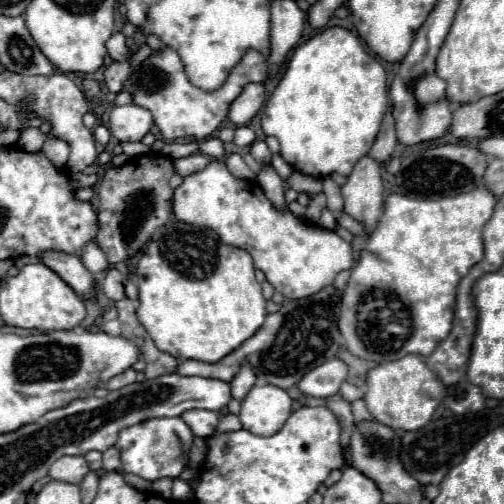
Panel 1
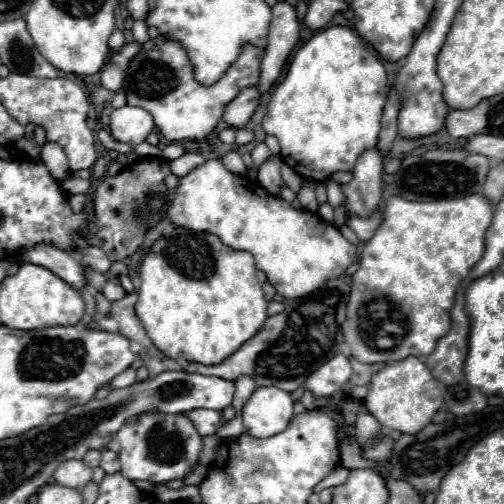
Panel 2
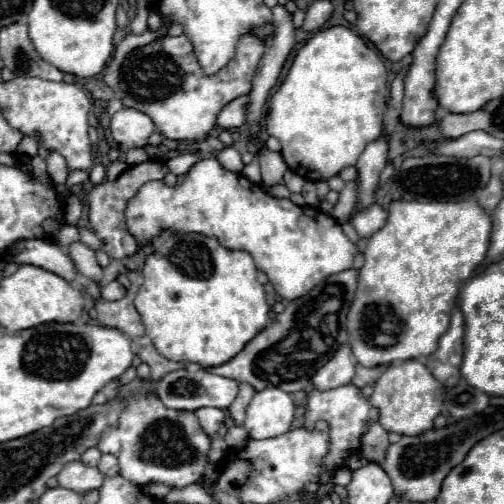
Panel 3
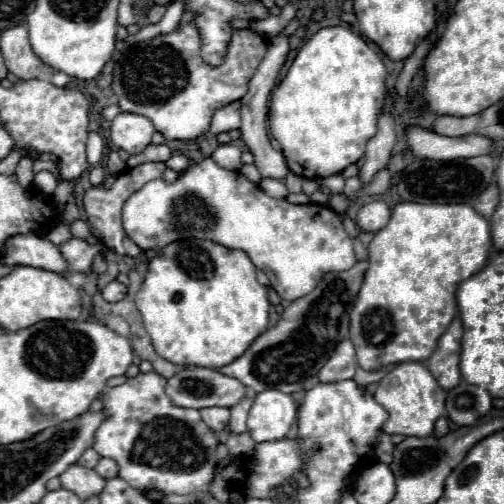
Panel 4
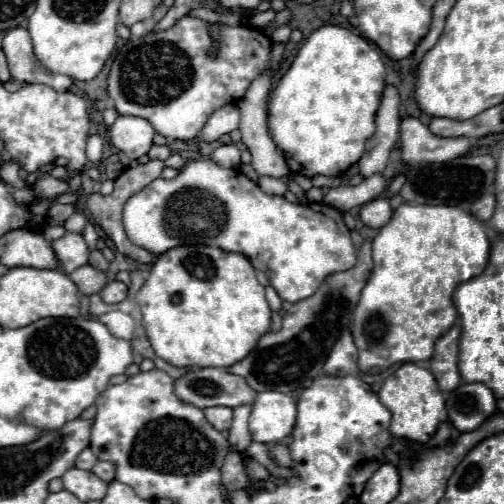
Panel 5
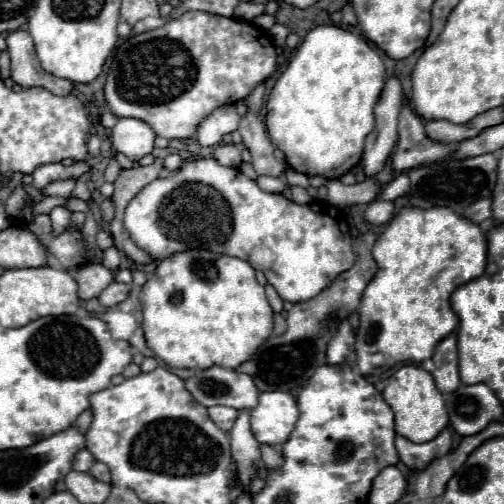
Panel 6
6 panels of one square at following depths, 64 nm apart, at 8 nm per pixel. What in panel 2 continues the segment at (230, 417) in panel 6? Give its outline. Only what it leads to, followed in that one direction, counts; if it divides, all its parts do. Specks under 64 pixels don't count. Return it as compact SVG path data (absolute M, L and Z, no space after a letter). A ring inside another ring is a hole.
M192 410L186 416L196 424L196 430L200 432L200 436L216 434L218 426L222 424L222 416L216 410Z

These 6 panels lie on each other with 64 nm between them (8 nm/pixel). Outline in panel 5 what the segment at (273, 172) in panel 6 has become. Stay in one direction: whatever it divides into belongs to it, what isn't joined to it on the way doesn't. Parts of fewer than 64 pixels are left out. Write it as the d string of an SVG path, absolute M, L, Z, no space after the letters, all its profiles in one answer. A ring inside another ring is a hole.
M272 44L272 64L268 64L268 72L262 72L256 80L252 80L248 92L244 94L244 98L238 102L240 108L240 132L242 132L242 142L246 144L246 148L252 154L252 168L260 174L260 176L272 176L272 178L286 178L290 176L288 164L284 160L284 154L276 148L274 140L268 134L268 94L270 94L270 86L272 86L272 72L278 68L280 60L284 54L284 44Z

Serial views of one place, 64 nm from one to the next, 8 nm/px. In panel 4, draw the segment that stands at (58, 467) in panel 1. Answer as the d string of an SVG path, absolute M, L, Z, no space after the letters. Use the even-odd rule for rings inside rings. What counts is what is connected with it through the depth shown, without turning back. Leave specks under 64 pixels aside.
M80 464L68 466L68 470L60 474L60 482L62 488L74 492L82 500L90 496L98 496L104 490L104 478L96 470L84 468Z

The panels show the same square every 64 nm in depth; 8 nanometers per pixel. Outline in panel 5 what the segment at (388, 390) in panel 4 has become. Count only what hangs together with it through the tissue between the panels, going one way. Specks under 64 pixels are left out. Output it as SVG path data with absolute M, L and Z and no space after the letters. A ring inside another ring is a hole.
M402 364L392 376L388 376L378 392L380 402L392 412L392 422L390 422L390 434L394 436L402 436L406 440L414 440L414 442L428 442L438 424L444 422L446 416L446 408L444 408L444 398L442 392L432 376L430 370L418 366L418 364Z

